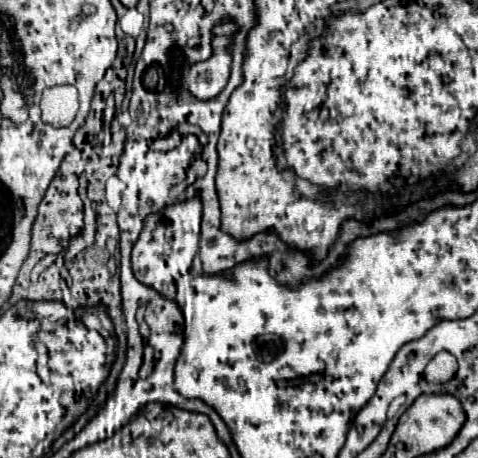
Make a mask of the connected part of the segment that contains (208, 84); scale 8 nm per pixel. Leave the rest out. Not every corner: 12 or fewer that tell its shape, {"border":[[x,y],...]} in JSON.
{"border":[[239,24],[211,28],[211,58],[183,76],[195,98],[211,100],[231,72],[231,44]]}

